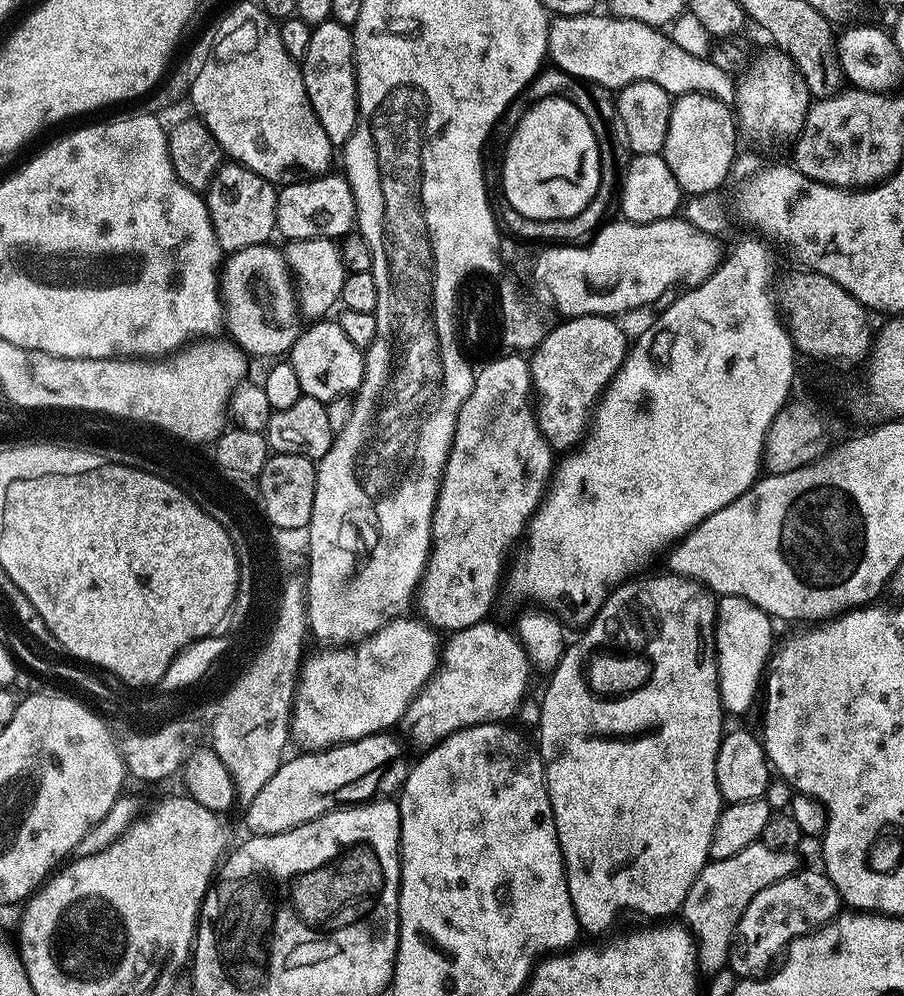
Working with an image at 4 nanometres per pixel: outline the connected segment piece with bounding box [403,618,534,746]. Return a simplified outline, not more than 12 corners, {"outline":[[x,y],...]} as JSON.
{"outline":[[515,631],[447,637],[403,723],[423,746],[511,721],[534,665]]}

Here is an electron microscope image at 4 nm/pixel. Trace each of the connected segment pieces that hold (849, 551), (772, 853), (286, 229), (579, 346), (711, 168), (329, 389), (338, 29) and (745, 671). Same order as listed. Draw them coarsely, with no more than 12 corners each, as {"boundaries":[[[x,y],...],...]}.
{"boundaries":[[[840,484],[784,508],[776,556],[806,592],[868,560],[868,516]],[[757,842],[709,860],[682,909],[701,973],[727,965],[758,890],[797,871]],[[343,175],[276,193],[285,241],[336,240],[353,231],[356,203]],[[611,316],[557,323],[531,353],[553,453],[585,439],[630,340]],[[673,99],[662,155],[681,193],[723,189],[738,155],[733,109]],[[335,319],[301,331],[290,361],[303,395],[351,397],[364,352]],[[315,25],[302,67],[326,138],[356,131],[351,27]],[[746,598],[716,600],[725,713],[757,703],[774,651],[773,617]]]}

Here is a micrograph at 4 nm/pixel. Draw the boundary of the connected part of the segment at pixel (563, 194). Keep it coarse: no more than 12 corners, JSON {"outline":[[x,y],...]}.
{"outline":[[562,96],[507,137],[511,211],[570,220],[602,183],[599,146]]}

